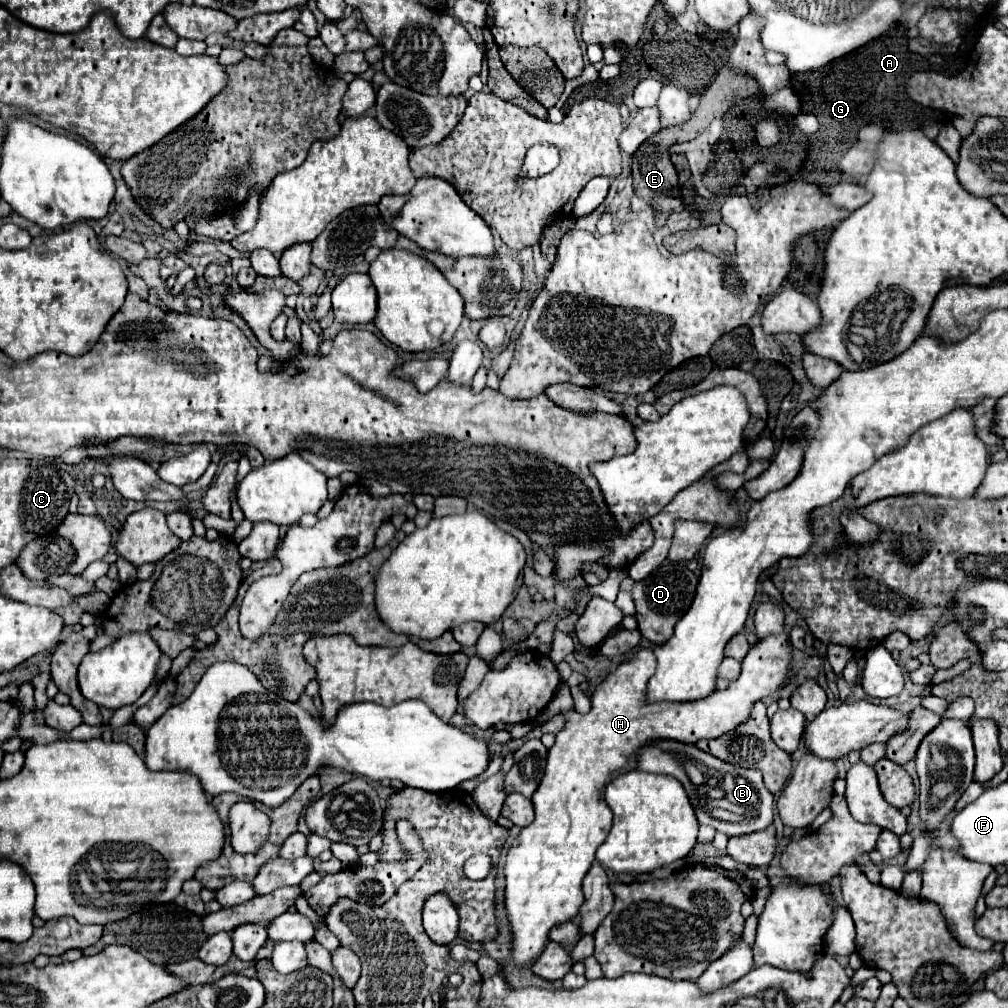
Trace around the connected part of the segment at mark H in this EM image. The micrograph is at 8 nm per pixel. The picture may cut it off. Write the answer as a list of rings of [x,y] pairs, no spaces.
[[[782,621],[782,633],[759,635],[759,642],[756,647],[748,651],[748,655],[742,661],[740,677],[726,691],[714,691],[710,697],[698,701],[686,701],[686,703],[672,703],[672,701],[646,703],[644,701],[646,683],[656,669],[656,657],[650,647],[638,647],[634,649],[630,661],[622,663],[612,675],[608,675],[608,679],[602,685],[596,687],[592,695],[590,713],[586,715],[580,715],[576,711],[564,713],[566,727],[556,735],[556,743],[548,751],[544,777],[536,793],[532,795],[536,819],[530,825],[526,825],[520,831],[520,835],[514,839],[504,865],[504,877],[506,877],[504,907],[512,931],[510,957],[514,965],[522,967],[528,961],[538,959],[548,943],[550,929],[578,915],[584,903],[582,879],[588,873],[594,861],[594,853],[604,843],[612,825],[612,811],[604,803],[604,787],[616,775],[636,769],[636,751],[640,749],[640,745],[646,745],[646,741],[652,739],[676,739],[682,743],[696,743],[698,739],[720,737],[722,733],[732,731],[734,727],[744,723],[750,715],[752,705],[764,699],[766,695],[772,695],[784,683],[788,663],[792,657],[788,647],[788,635],[784,631],[784,621]]]

